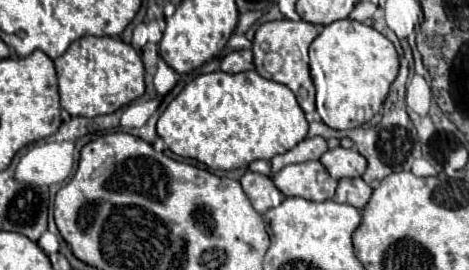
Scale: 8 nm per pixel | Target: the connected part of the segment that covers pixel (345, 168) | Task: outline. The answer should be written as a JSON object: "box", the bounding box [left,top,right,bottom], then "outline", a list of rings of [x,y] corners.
{"box":[319,148,365,178],"outline":[[[335,148],[335,150],[327,150],[319,162],[327,168],[327,172],[335,178],[357,178],[365,172],[365,158],[357,152],[357,150],[345,150],[345,148]]]}

